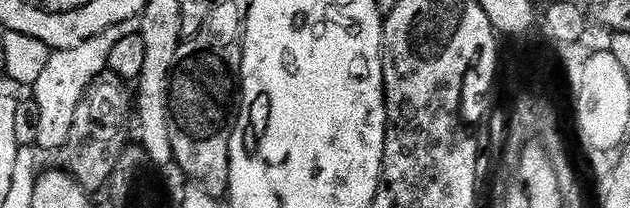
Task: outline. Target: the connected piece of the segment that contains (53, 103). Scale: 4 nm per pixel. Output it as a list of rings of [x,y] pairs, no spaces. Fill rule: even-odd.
[[[125,24],[109,25],[103,33],[81,41],[76,47],[56,49],[40,72],[32,86],[32,98],[39,105],[40,123],[37,148],[61,150],[66,144],[68,135],[72,131],[72,119],[76,119],[76,107],[80,107],[80,99],[84,91],[92,82],[101,77],[108,69],[108,55],[112,47],[124,39],[128,29]]]

